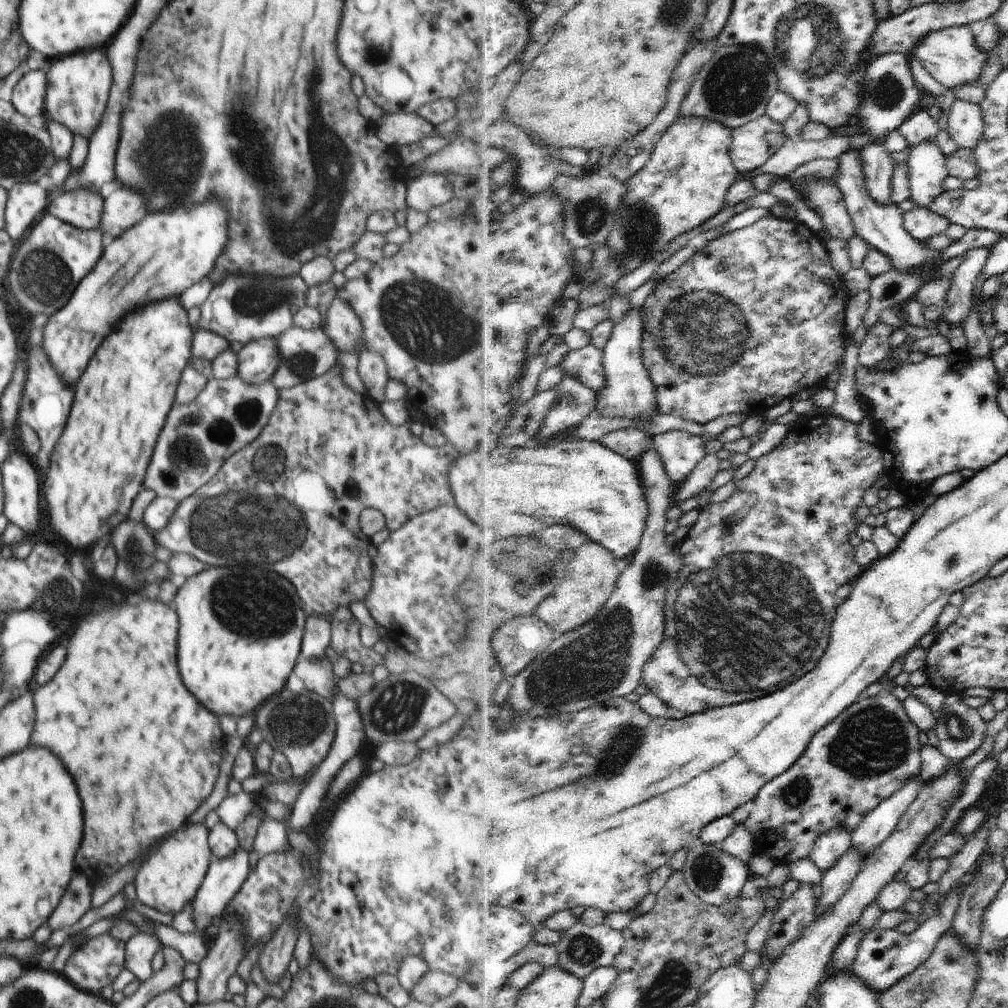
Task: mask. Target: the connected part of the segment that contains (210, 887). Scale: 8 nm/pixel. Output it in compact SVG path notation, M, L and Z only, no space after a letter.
M240 847L228 858L213 858L204 882L200 885L192 903L192 920L200 932L204 932L210 926L216 924L224 917L224 910L230 904L230 900L240 892L242 883L248 878L250 872L250 853Z

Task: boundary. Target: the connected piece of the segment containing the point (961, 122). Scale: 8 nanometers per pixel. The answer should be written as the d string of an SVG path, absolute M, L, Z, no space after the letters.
M955 99L948 111L946 131L960 149L976 148L984 132L983 112L979 104Z

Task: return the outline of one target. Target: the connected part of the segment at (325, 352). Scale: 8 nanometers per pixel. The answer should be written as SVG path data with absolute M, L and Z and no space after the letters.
M292 325L276 337L276 342L280 352L280 366L276 368L271 380L278 389L292 388L308 379L324 376L328 370L332 370L338 364L338 348L332 344L332 340L321 326L306 330Z

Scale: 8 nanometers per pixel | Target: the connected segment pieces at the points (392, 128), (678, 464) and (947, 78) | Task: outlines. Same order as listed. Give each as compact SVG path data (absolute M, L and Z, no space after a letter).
M400 111L384 115L379 125L379 135L388 146L397 149L400 146L410 146L426 136L435 135L433 127L427 120L418 116L417 112Z
M684 429L657 435L654 440L654 448L662 454L668 474L680 486L692 476L709 453L705 437Z
M970 25L953 26L944 30L930 32L924 40L914 48L911 56L915 56L923 65L924 70L940 82L944 89L955 89L964 84L974 84L983 76L987 69L988 52L979 46L976 33Z

